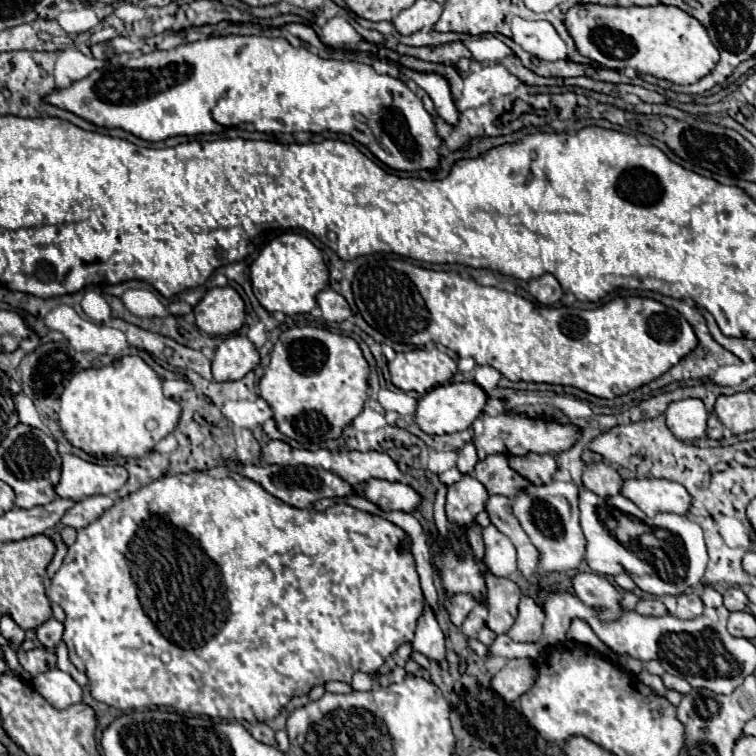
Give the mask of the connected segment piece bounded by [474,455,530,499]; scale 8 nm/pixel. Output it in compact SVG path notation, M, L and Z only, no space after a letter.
M490 455L484 461L478 461L474 475L490 495L504 495L508 499L514 499L516 491L520 491L520 487L528 487L530 483L510 469L506 455Z

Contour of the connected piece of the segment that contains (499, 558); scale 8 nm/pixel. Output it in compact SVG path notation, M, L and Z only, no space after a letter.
M492 523L482 529L482 539L484 539L484 563L496 577L506 577L516 571L516 549L512 541L498 531Z

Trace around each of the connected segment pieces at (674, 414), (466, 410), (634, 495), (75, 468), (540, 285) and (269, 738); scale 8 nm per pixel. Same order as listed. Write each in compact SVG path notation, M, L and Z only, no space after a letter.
M682 399L674 401L666 409L668 429L682 441L706 437L706 419L708 411L700 399Z
M446 383L446 385L434 387L432 391L424 393L418 399L414 421L424 433L430 433L430 435L446 435L446 433L464 431L484 411L486 399L488 399L486 393L476 383Z
M668 479L624 481L622 495L634 501L646 515L658 515L664 511L686 515L692 507L692 497L688 491L680 483Z
M64 455L62 457L62 477L60 483L56 485L56 493L60 497L68 497L74 501L80 501L84 497L92 497L92 495L108 495L118 491L124 483L128 481L128 471L120 465L98 465L88 461L82 461L76 455Z
M548 273L542 275L542 277L532 279L532 281L528 283L528 293L530 293L540 305L546 305L546 307L556 305L556 303L562 299L562 295L564 295L560 283L558 283L552 275L548 275Z
M254 723L252 727L250 727L250 733L252 733L252 737L256 739L256 741L260 741L260 743L264 743L264 745L276 745L276 739L274 739L274 731L268 727L268 725L264 725L264 723Z

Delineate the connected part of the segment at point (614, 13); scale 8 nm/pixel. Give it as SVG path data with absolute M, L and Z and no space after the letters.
M574 5L564 15L564 25L576 43L580 55L614 71L626 67L644 75L654 75L678 85L690 85L708 75L720 55L710 43L706 29L688 13L672 5L654 7L604 7L604 5Z

